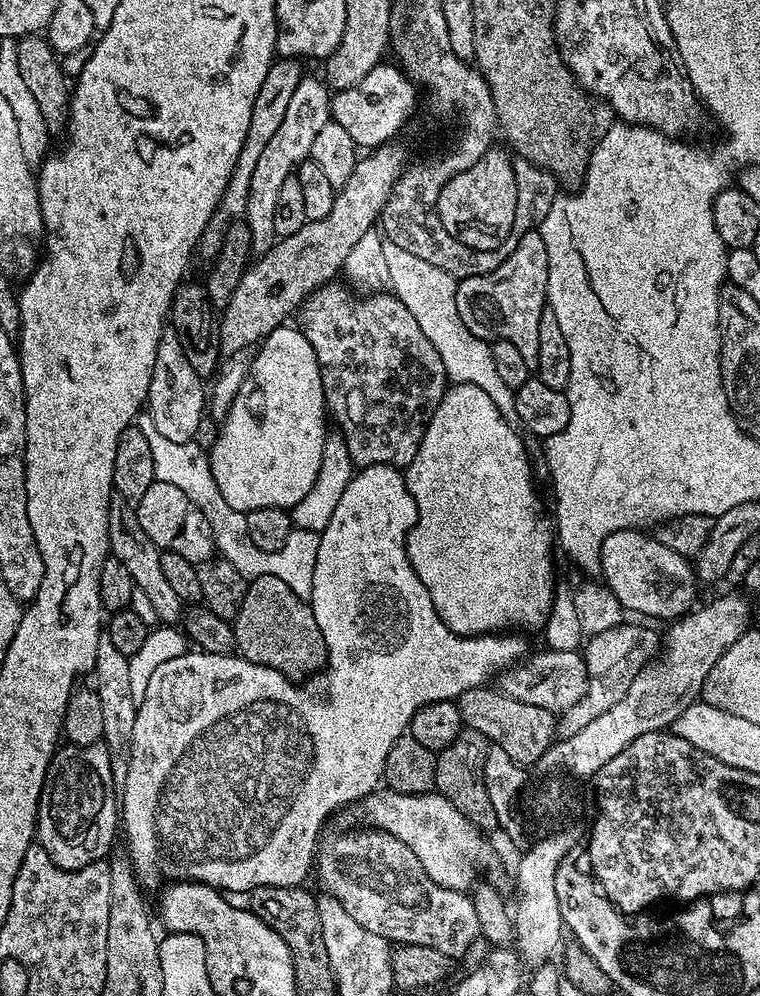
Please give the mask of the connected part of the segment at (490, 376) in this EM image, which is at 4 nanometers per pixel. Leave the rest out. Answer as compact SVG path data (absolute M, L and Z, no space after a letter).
M387 239L382 246L382 254L386 254L386 270L391 291L414 314L414 318L418 318L418 324L422 326L430 342L434 342L444 368L448 371L449 381L452 384L478 386L486 390L486 394L490 394L490 402L494 402L500 412L515 413L516 398L513 389L508 388L502 378L498 378L498 369L494 366L492 357L492 344L473 334L456 312L457 281L448 273L430 266L430 262L408 254Z

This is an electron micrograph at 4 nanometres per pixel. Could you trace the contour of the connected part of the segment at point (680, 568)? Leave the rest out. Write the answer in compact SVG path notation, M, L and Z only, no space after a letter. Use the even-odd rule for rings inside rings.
M647 531L615 532L604 540L600 555L602 580L629 613L641 612L642 615L653 616L656 620L672 622L688 615L697 603L698 577L688 558L670 550L669 546L664 546L644 532Z

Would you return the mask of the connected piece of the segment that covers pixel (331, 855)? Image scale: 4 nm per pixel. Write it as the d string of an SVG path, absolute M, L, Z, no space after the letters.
M321 847L318 852L318 872L320 868L320 880L324 883L323 891L334 897L358 922L358 926L366 926L370 934L378 934L386 938L393 945L417 944L434 950L442 950L449 958L456 958L463 952L472 948L475 940L481 939L478 913L474 910L474 902L471 895L455 892L449 888L438 886L431 876L426 873L408 874L408 872L392 872L390 866L365 866L364 860L352 854L340 854L340 852L328 852Z

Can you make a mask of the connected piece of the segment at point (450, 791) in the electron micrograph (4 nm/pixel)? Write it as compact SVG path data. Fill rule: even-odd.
M471 730L459 732L449 746L440 750L436 758L435 791L445 796L470 823L481 830L499 829L498 814L494 814L494 802L486 794L484 767L488 757L489 740L482 734Z

